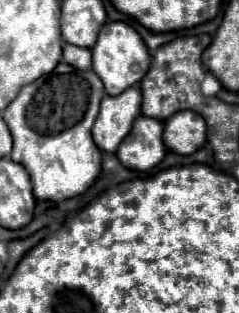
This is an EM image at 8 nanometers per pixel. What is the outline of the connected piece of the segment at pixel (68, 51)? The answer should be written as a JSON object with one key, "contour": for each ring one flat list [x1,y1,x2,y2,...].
{"contour":[[63,44,63,60,77,70,89,70,91,68,91,50,73,46,73,44]]}

